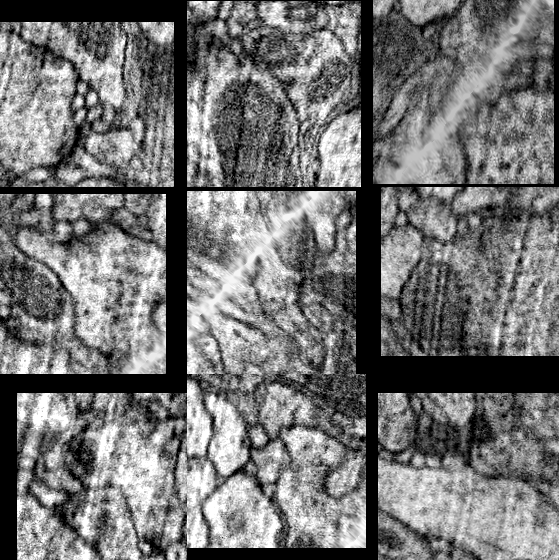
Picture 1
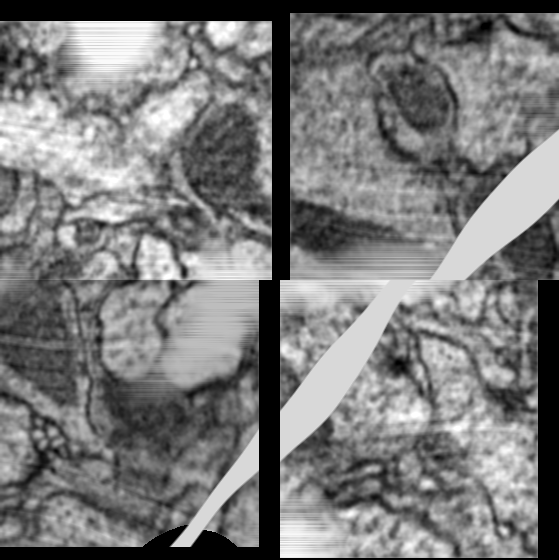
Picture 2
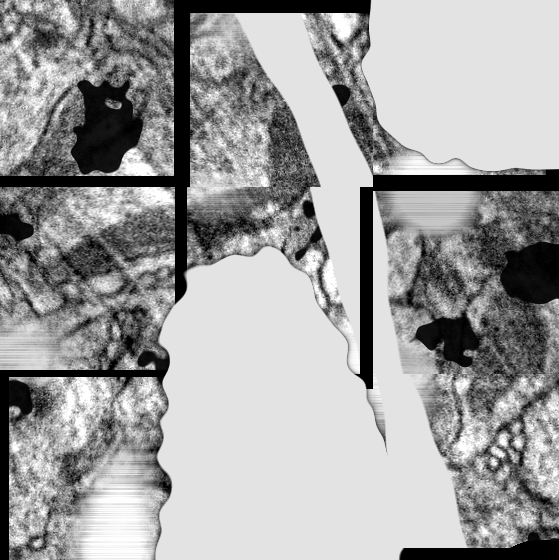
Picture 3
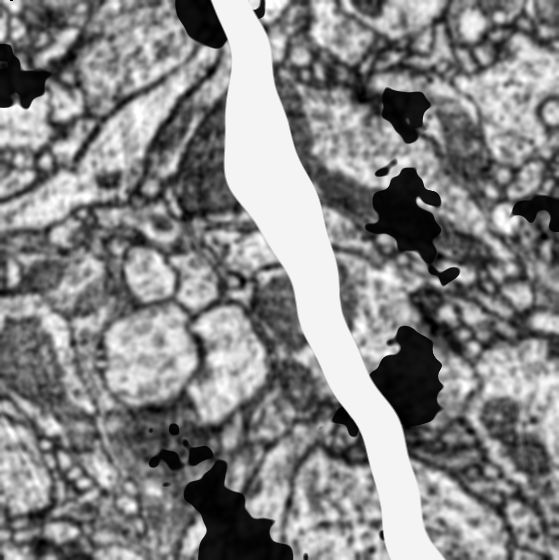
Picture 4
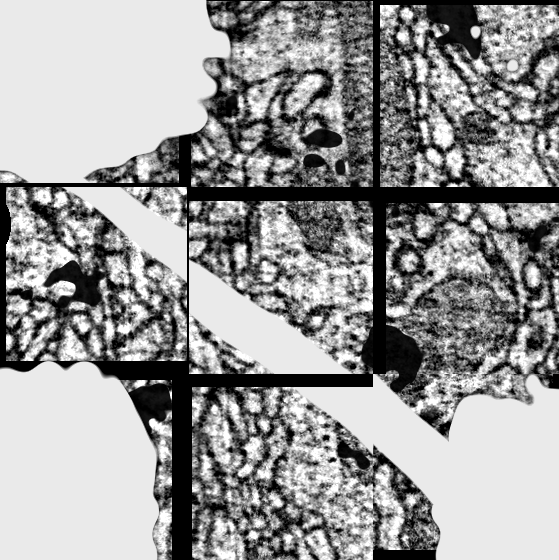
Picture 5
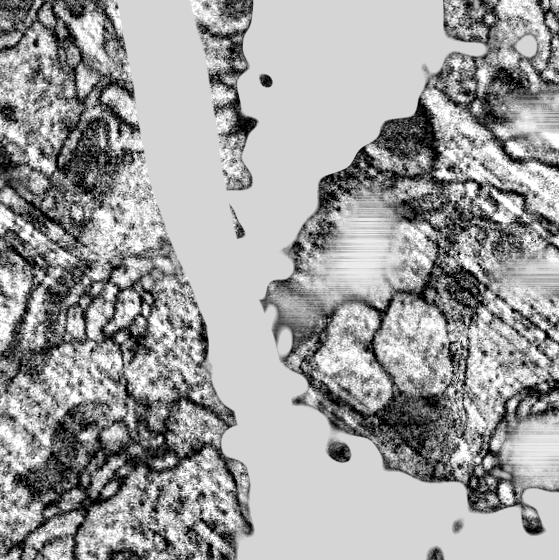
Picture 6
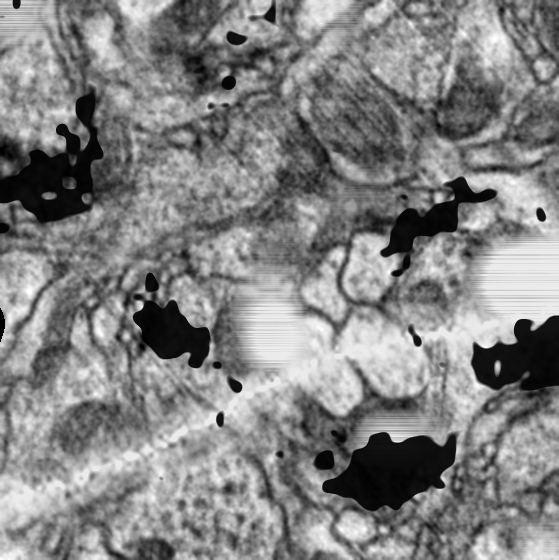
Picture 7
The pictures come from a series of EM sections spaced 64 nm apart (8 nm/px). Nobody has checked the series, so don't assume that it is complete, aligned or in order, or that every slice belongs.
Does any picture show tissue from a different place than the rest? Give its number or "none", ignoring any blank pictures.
5

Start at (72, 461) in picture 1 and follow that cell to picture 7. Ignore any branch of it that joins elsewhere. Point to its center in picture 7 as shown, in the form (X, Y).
(56, 429)

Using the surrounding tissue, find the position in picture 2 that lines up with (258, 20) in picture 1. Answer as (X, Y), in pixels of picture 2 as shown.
(56, 244)

